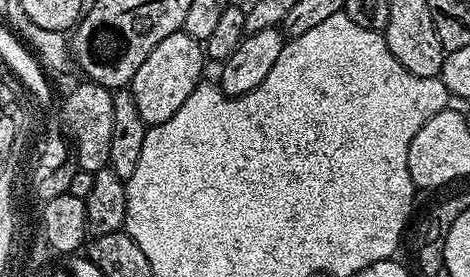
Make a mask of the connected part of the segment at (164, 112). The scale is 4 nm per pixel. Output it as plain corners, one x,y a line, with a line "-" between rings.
180,30
157,42
149,58
145,58
137,74
133,74
129,85
135,109
137,114
141,114
143,123
150,126
173,118
173,114
177,114
177,109
185,103
185,98
189,98
189,94
193,94
195,87
204,79
203,64
205,65
204,45
194,40
188,32

